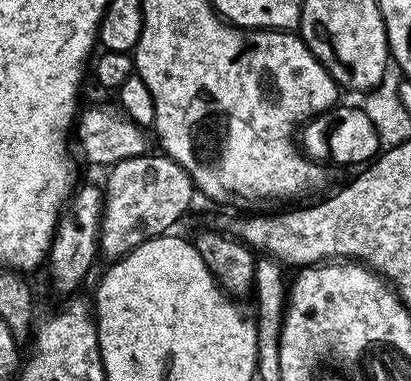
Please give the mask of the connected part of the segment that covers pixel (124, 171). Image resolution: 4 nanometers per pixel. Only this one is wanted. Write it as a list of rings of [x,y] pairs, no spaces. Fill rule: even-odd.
[[[147,152],[111,165],[104,185],[104,214],[99,253],[110,262],[133,252],[142,242],[169,233],[196,198],[195,184],[169,156]]]

